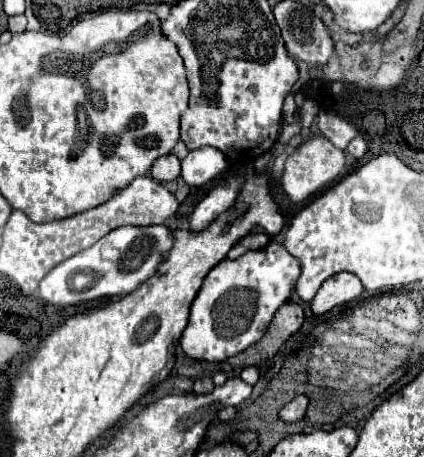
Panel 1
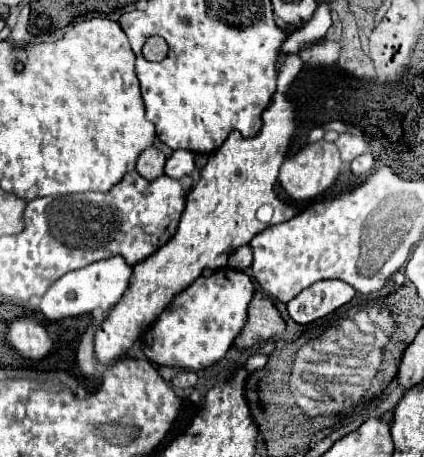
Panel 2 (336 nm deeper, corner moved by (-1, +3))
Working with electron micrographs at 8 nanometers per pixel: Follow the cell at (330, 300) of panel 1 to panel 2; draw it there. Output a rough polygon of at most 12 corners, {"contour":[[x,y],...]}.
{"contour":[[322,280],[290,300],[294,322],[308,324],[350,302],[356,290]]}

